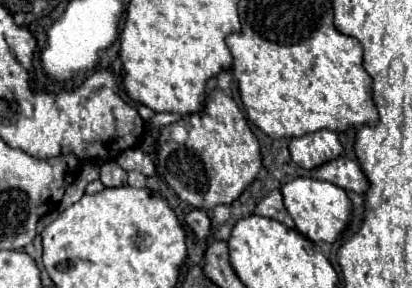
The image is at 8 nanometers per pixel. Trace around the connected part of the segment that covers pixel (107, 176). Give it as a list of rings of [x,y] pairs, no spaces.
[[[104,163],[100,167],[100,181],[106,187],[120,187],[126,185],[126,171],[118,163]]]

